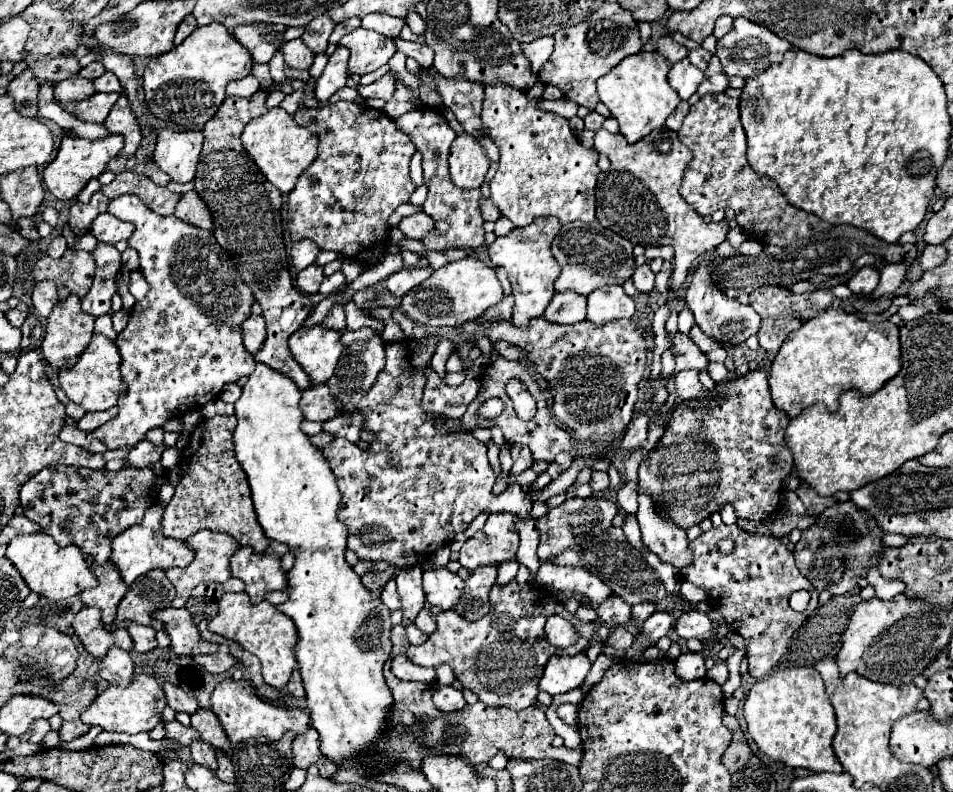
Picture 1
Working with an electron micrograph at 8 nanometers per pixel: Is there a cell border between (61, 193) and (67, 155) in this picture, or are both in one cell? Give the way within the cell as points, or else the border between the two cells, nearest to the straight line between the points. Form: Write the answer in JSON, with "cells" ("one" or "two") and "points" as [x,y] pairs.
{"cells":"one","points":[[57,167]]}

